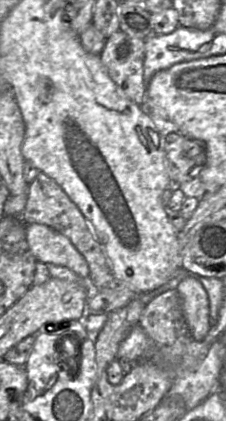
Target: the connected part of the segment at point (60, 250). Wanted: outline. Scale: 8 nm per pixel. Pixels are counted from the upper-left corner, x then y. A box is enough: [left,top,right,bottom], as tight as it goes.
[25,223,89,279]

